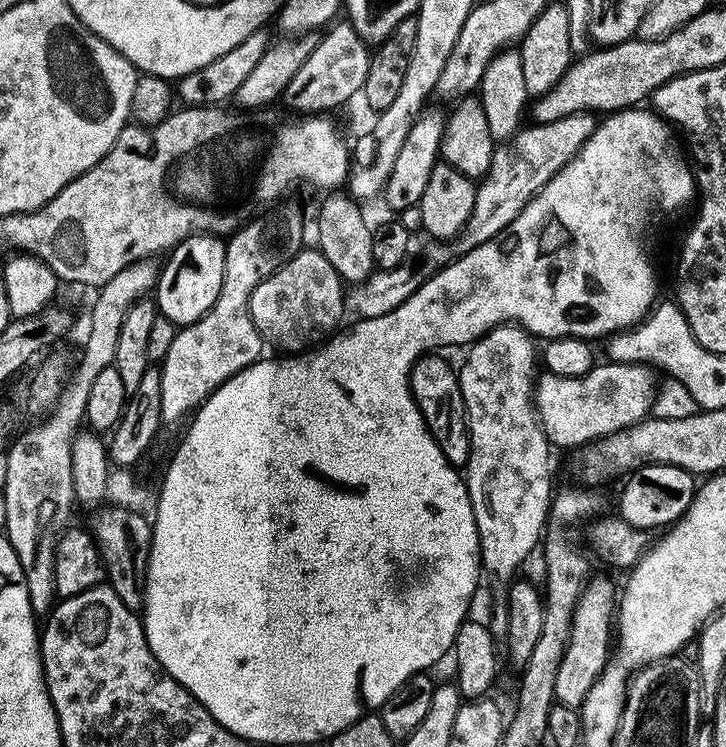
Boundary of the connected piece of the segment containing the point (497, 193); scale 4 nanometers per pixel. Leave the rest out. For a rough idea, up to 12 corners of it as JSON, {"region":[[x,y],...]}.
{"region":[[593,113],[493,151],[459,251],[489,243],[592,138]]}

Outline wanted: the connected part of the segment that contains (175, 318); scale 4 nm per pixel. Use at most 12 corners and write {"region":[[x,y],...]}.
{"region":[[219,236],[167,253],[154,299],[177,326],[198,322],[222,290]]}

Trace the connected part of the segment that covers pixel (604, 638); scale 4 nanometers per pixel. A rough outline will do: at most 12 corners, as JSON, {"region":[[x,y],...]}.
{"region":[[595,575],[572,612],[555,674],[563,707],[580,707],[607,667],[616,589]]}

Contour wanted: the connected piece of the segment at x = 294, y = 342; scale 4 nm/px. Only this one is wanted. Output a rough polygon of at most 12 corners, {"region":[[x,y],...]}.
{"region":[[319,250],[250,294],[271,347],[300,354],[341,327],[346,288]]}

